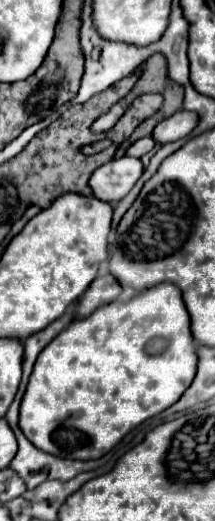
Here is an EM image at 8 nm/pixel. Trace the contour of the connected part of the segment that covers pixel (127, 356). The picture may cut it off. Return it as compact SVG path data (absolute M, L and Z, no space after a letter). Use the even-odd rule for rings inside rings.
M162 283L134 295L128 303L112 301L98 307L88 319L74 321L58 333L34 363L34 371L20 403L18 425L26 439L44 453L78 461L100 459L142 421L168 409L190 387L194 373L196 343L190 333L190 315L184 307L180 289ZM154 337L164 337L168 341L168 347L158 355L146 351L148 341Z

